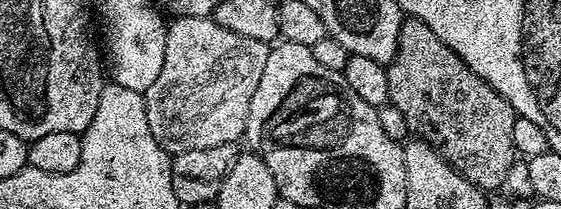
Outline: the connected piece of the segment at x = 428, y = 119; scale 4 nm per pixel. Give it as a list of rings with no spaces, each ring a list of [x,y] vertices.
[[[415,19],[405,20],[400,25],[396,55],[387,71],[391,91],[389,102],[402,111],[409,130],[419,140],[428,142],[471,185],[485,191],[500,191],[507,186],[510,167],[518,160],[514,143],[514,123],[518,114],[501,93],[483,81],[425,21]]]

